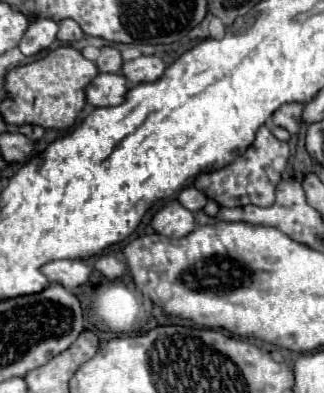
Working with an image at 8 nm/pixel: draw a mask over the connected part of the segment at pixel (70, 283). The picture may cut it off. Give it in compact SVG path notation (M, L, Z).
M61 259L61 261L49 261L45 267L41 267L41 273L51 283L61 283L67 289L83 285L91 275L91 265L81 259Z

